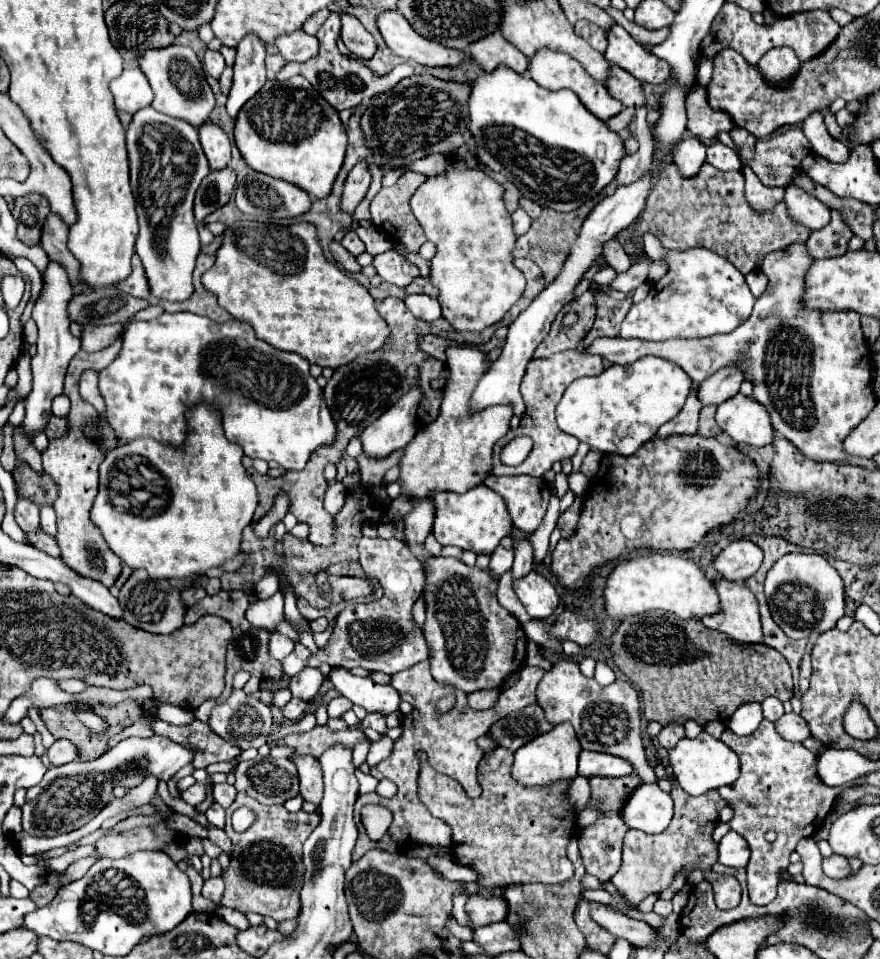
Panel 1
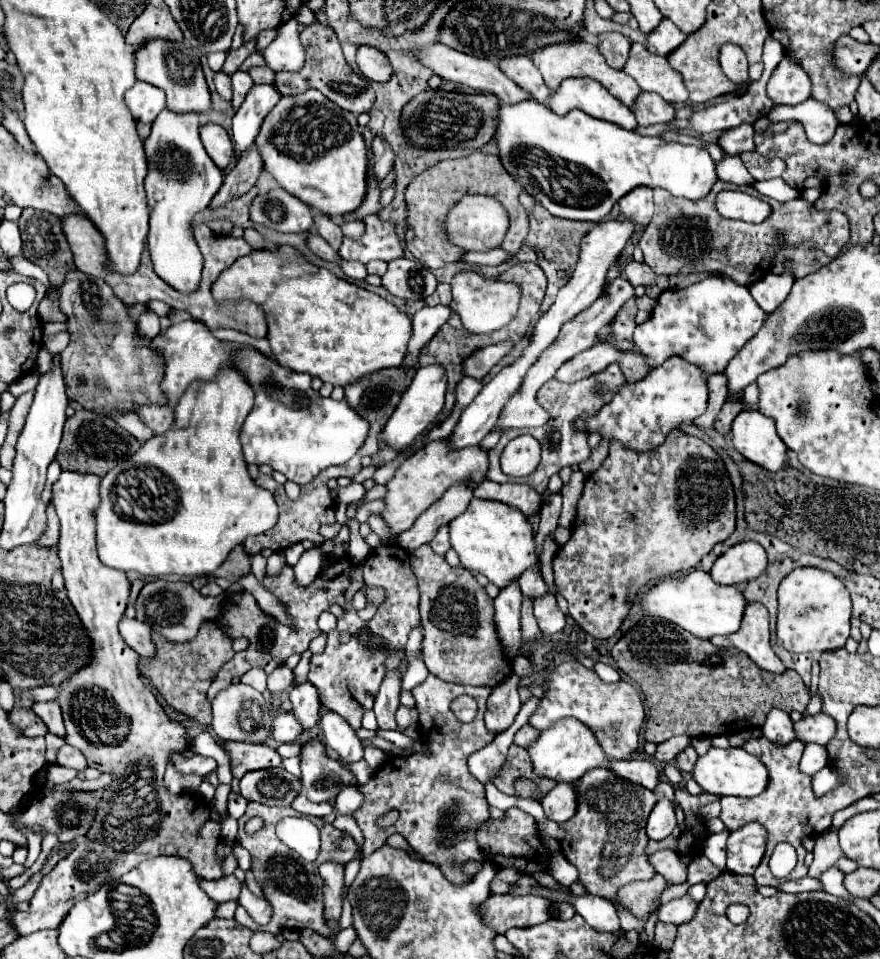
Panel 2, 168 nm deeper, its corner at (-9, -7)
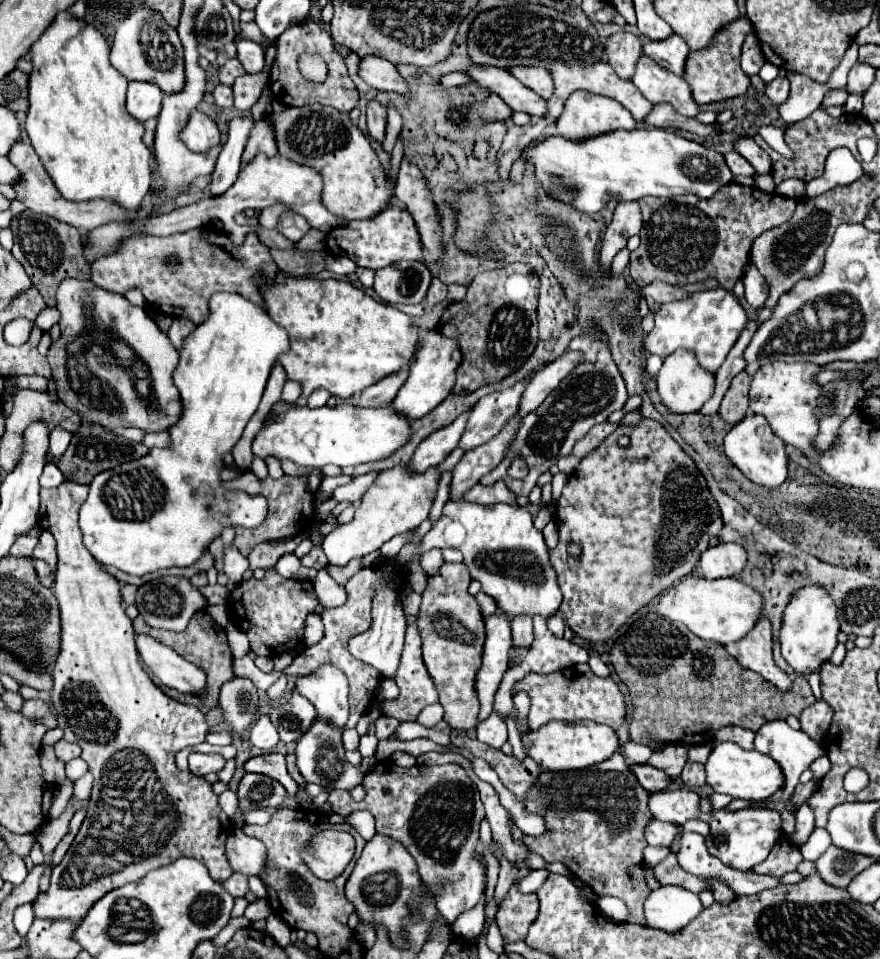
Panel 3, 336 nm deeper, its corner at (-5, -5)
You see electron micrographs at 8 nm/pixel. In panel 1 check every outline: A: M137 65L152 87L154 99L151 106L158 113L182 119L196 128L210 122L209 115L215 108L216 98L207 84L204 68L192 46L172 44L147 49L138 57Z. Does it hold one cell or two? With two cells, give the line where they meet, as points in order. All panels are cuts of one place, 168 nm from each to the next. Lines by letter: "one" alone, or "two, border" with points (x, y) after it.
A: one

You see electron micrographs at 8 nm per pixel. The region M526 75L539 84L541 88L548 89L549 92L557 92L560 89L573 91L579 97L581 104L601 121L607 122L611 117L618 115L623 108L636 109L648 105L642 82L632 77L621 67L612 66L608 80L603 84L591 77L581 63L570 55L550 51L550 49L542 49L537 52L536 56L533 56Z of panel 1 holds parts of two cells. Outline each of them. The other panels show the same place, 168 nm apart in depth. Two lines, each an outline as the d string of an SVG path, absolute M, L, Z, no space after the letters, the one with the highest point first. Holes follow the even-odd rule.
M542 49L537 52L536 56L533 56L529 62L528 72L526 72L529 78L533 79L535 83L539 84L541 88L548 89L549 92L557 92L560 89L570 90L579 97L581 104L593 113L595 117L606 121L618 115L624 106L618 99L614 99L610 95L605 84L601 81L597 81L594 77L591 77L581 63L570 57L565 53L550 51L550 49Z
M612 66L605 88L614 99L618 99L624 108L640 108L647 106L642 82L621 67Z

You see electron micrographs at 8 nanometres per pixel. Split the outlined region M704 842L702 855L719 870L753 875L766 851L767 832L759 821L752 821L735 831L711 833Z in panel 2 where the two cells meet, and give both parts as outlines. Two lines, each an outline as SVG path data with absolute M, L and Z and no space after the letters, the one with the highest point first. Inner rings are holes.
M759 821L742 825L728 836L726 871L736 875L753 875L764 857L767 832Z
M727 828L720 833L711 833L704 841L703 856L706 856L712 864L717 866L719 870L726 870L727 866L727 853L726 846L730 830Z

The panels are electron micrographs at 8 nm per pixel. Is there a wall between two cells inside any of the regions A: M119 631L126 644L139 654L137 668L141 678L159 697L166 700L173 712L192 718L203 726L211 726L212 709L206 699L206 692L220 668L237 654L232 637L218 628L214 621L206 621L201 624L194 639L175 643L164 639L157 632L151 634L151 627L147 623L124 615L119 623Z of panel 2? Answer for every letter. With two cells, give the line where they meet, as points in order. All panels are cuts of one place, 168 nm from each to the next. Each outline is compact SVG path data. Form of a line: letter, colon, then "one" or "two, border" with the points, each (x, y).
A: two, border (151, 634), (150, 638), (154, 646), (154, 655), (139, 657)

